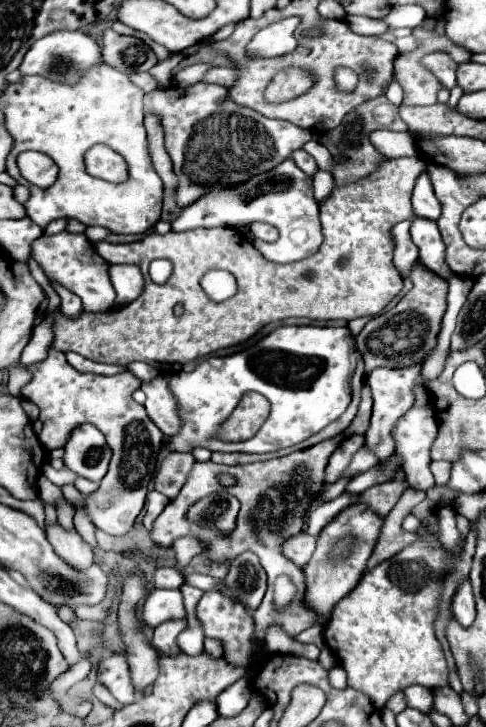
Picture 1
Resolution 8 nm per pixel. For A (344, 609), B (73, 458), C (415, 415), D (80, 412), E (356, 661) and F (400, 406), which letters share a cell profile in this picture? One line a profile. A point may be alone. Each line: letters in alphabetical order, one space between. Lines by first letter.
A E
B
C
D
F

